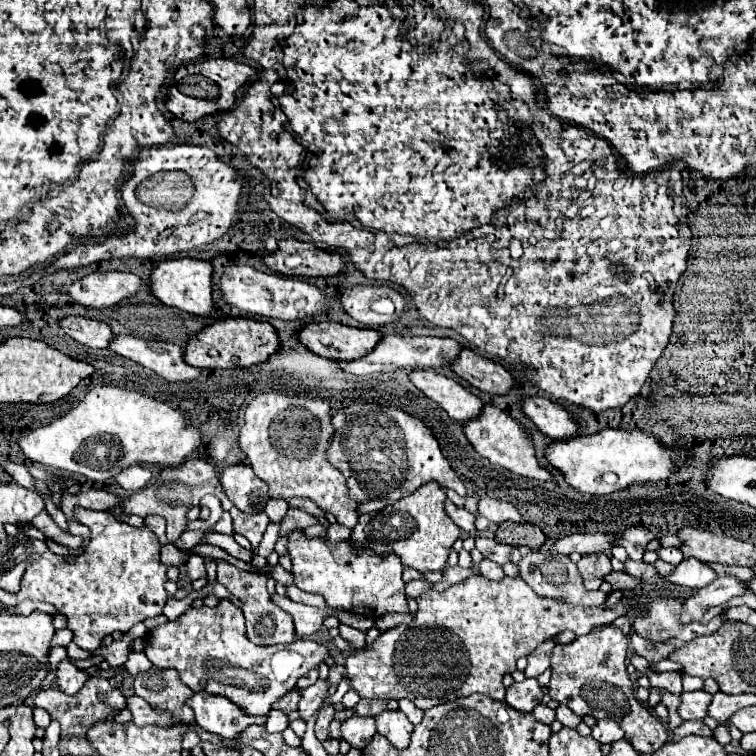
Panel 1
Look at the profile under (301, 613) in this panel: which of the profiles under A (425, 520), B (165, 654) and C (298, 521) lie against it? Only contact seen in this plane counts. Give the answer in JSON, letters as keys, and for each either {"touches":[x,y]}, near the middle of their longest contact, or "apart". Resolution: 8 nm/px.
{"A":"apart","B":{"touches":[304,638]},"C":"apart"}

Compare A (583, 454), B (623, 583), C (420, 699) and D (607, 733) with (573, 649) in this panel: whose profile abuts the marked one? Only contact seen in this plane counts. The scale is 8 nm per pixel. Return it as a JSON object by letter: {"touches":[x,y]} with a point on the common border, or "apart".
{"A":"apart","B":"apart","C":{"touches":[594,628]},"D":{"touches":[617,723]}}

